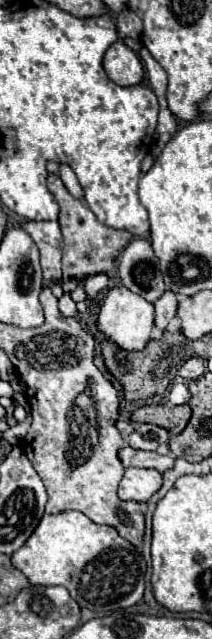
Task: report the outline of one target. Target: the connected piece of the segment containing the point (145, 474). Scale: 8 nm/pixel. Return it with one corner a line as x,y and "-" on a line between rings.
126,468
124,478
120,482
118,496
122,500
146,502
152,494
156,494
162,486
162,474
158,470
148,468

